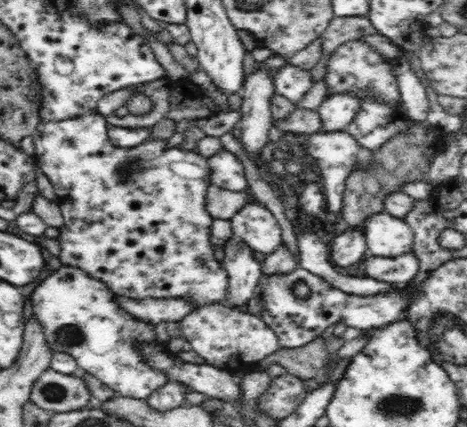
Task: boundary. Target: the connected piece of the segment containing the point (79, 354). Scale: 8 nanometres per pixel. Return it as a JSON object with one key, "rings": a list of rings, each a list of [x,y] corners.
{"rings":[[[60,267],[53,271],[32,293],[32,314],[42,325],[50,350],[70,354],[83,372],[94,374],[102,383],[117,392],[117,396],[145,400],[159,387],[169,382],[168,376],[156,370],[142,356],[141,344],[157,341],[155,325],[135,318],[120,308],[115,294],[100,279],[87,275],[78,267]]]}

